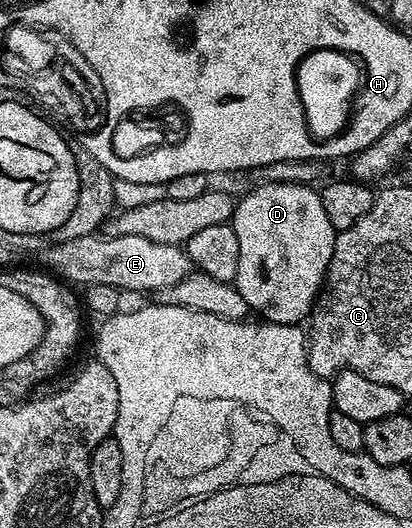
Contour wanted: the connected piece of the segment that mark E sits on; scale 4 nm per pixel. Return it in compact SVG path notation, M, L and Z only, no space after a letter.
M95 235L51 244L44 253L43 265L63 282L116 286L119 291L165 291L192 271L190 257L181 246L160 244L138 236Z

